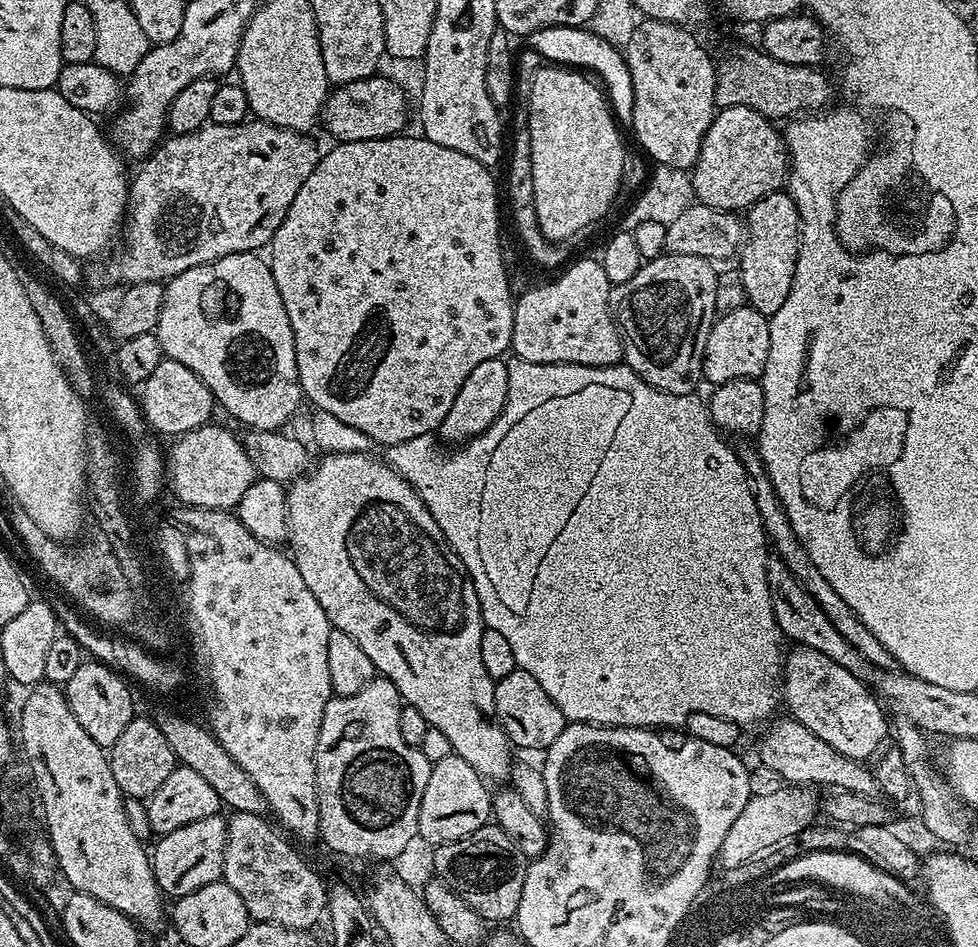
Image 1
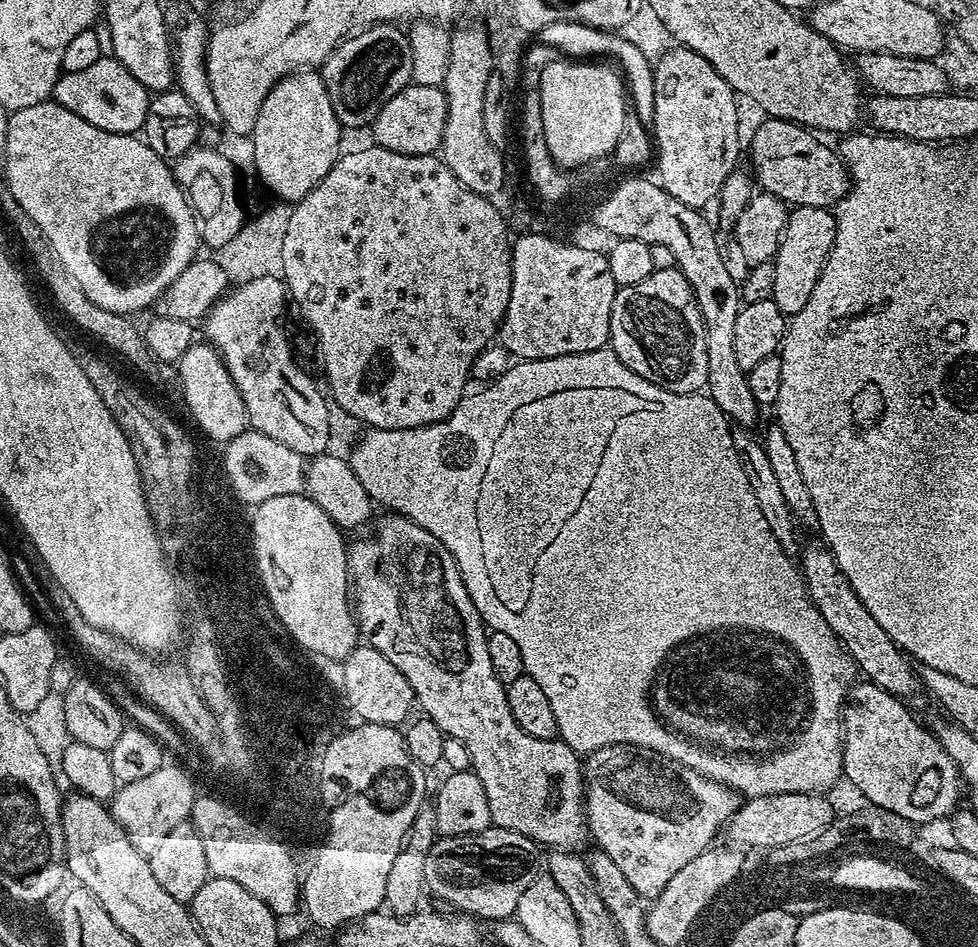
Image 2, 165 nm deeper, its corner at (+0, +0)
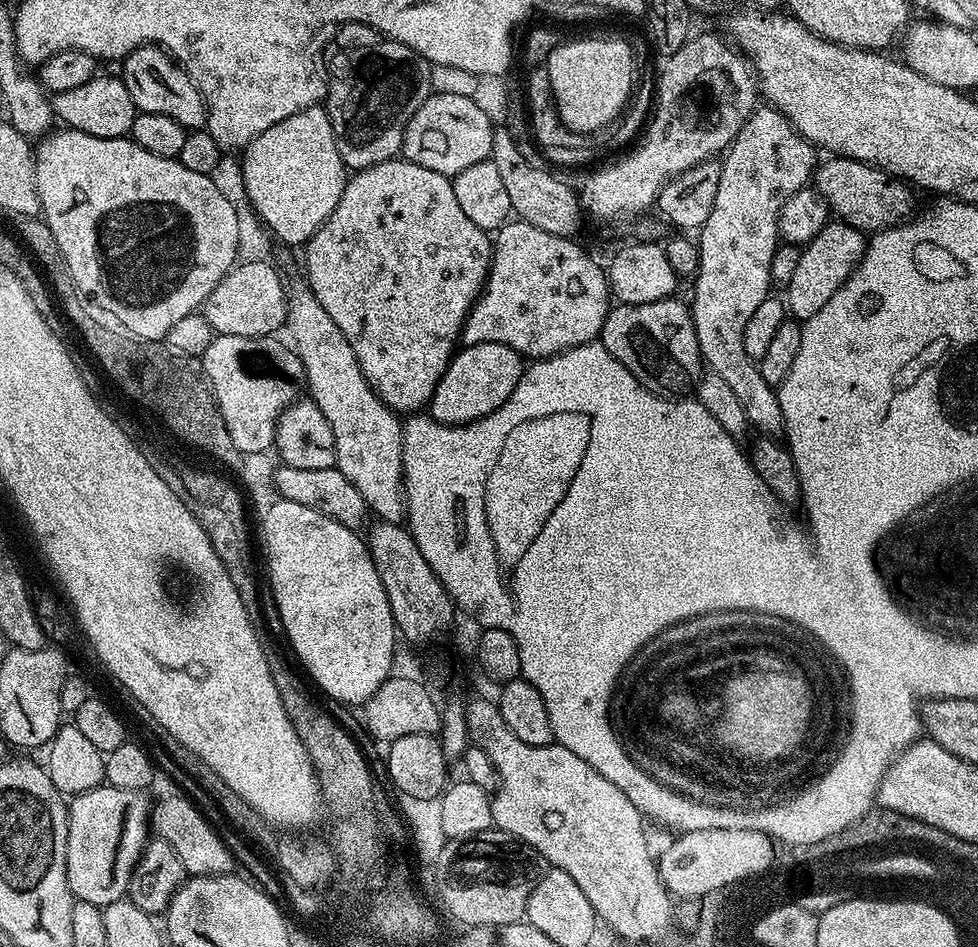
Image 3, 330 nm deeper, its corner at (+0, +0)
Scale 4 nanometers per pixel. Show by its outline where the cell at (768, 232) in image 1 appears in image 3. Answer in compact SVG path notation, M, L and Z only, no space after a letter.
M839 218L833 219L809 244L800 248L794 278L790 278L786 285L787 311L800 322L814 318L814 314L818 314L818 310L822 310L822 306L834 298L834 290L838 290L848 275L860 265L865 247L865 233Z

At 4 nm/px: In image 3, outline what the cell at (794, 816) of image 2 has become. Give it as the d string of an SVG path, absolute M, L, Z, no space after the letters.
M731 826L729 828L699 828L697 831L685 832L680 834L680 838L676 839L664 853L659 853L657 868L660 877L668 891L672 894L674 891L682 892L682 894L698 894L704 890L710 890L714 886L720 886L736 876L755 876L756 868L764 868L764 865L771 861L772 854L776 849L775 843L762 832L761 829L748 830L746 828L737 828Z

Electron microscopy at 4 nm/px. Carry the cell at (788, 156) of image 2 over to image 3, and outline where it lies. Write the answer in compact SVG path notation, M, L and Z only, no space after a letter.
M832 156L823 164L824 161L815 169L814 187L829 209L845 224L854 226L865 234L875 234L885 228L893 228L913 215L913 189L897 176L883 172L873 164L845 156Z

